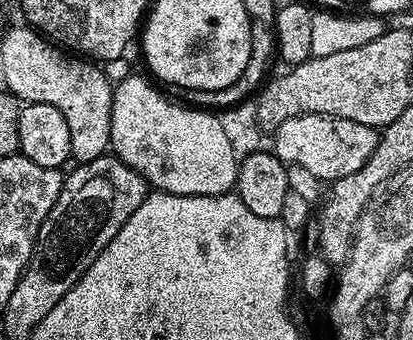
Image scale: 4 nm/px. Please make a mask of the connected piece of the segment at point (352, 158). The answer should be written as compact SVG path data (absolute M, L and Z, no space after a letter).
M298 115L289 117L279 127L274 128L273 135L273 153L282 163L292 168L300 167L315 179L334 181L356 172L365 164L378 145L380 132L369 125L338 119L332 115Z

